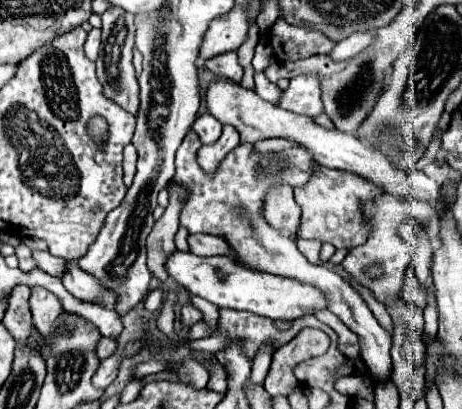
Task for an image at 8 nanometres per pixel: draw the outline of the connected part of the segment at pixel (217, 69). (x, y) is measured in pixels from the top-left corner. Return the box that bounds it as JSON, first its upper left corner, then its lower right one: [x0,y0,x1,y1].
[206,51,242,83]

